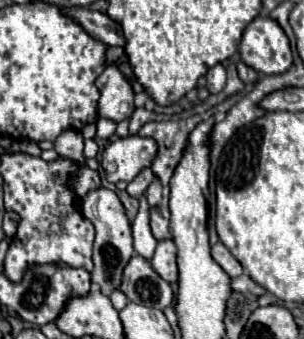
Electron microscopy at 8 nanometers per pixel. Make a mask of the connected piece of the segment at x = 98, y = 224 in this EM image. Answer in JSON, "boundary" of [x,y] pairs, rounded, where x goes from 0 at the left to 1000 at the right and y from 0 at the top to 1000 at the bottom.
{"boundary":[[[319,555],[273,578],[273,637],[293,643],[319,678],[306,720],[313,796],[299,802],[299,832],[319,838],[345,873],[365,873],[405,826],[405,791],[418,785],[418,767],[431,767],[431,755],[444,749],[431,702],[431,655],[411,631],[411,608],[398,602],[391,578],[359,555]]]}

